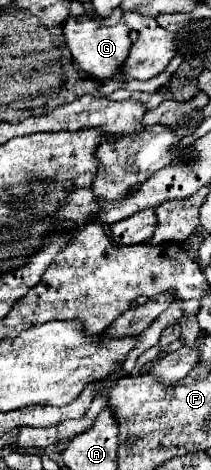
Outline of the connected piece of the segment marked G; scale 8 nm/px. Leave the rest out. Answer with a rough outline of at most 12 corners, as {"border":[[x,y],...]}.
{"border":[[69,17],[63,35],[95,81],[117,79],[131,49],[123,21]]}

